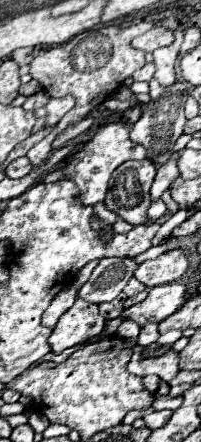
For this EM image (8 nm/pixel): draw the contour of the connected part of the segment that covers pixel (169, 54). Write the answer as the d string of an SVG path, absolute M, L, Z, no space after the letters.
M176 30L176 40L166 46L166 48L158 48L154 50L154 64L156 64L156 74L154 78L164 86L172 86L176 82L176 60L178 60L178 52L180 52L180 44L184 40L184 32Z

